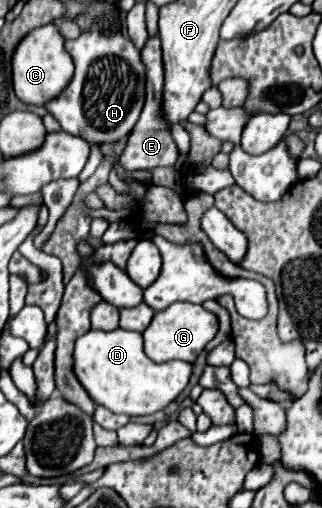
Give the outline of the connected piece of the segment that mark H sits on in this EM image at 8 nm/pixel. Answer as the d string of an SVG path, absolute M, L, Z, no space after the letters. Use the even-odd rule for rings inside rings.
M98 29L82 33L76 39L66 39L64 47L74 61L74 75L72 81L64 87L64 93L60 93L60 97L54 97L54 101L48 101L48 105L44 105L48 113L56 117L56 121L64 131L72 135L80 135L90 143L114 143L120 137L128 135L136 125L140 111L144 107L146 75L144 75L144 63L140 61L140 51L122 33L104 37Z

